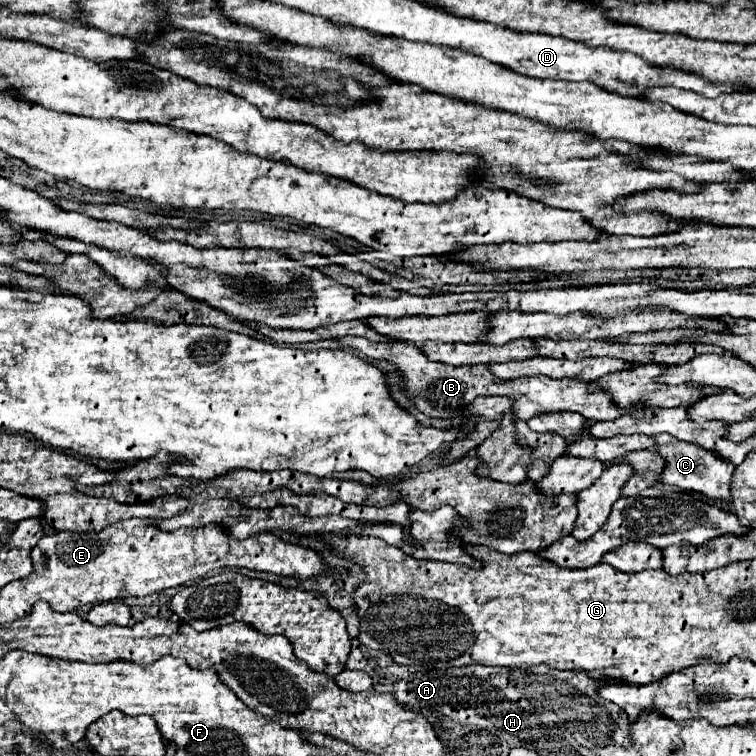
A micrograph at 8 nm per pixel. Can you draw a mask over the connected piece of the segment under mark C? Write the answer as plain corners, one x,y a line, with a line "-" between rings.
657,435
653,437
655,441
655,451
657,455
661,455
665,459
665,469
659,477
659,483
665,485
673,485
679,491
685,493
703,493
709,499
721,499
731,503
731,473
735,469
735,465
727,459
723,459
719,453
711,453
707,449
699,449
697,445
687,445
685,441
679,441
675,437
667,437
667,435

